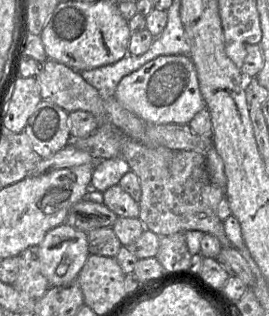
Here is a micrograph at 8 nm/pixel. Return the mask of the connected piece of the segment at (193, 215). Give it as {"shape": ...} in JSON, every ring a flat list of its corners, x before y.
{"shape":[[123,136,120,156,126,160,140,181,139,219,145,229,158,236,198,230,216,236,222,247,232,246,226,236,223,221,218,216,218,204,225,197,225,189,211,182,205,153,147,147]]}

